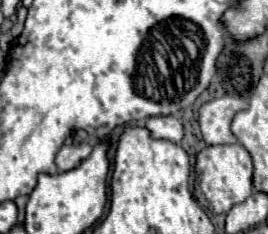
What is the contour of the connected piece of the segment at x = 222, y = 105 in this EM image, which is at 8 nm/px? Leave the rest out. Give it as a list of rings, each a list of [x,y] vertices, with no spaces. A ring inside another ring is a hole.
[[[220,96],[214,98],[200,108],[200,128],[204,134],[204,142],[208,146],[212,144],[232,144],[236,142],[230,124],[236,112],[248,108],[248,102],[240,96]]]

